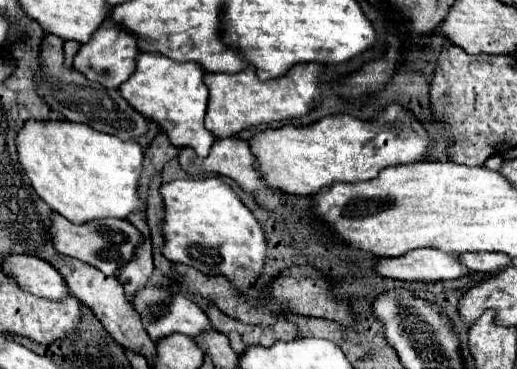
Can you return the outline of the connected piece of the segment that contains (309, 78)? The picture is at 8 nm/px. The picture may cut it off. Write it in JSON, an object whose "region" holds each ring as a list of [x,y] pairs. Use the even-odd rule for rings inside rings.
{"region":[[[295,64],[287,76],[259,82],[255,68],[247,66],[243,72],[235,74],[205,74],[203,82],[209,88],[209,106],[205,116],[205,128],[213,132],[215,138],[227,138],[233,136],[247,126],[259,126],[269,122],[279,122],[285,118],[305,116],[311,106],[321,102],[319,82],[317,74],[321,72],[319,64]],[[211,92],[213,92],[213,104],[211,104]]]}

